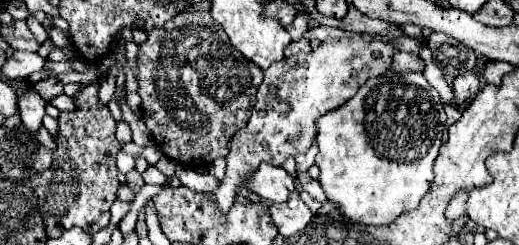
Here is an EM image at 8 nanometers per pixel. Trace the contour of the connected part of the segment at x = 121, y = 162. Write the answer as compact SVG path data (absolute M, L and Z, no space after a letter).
M120 149L116 157L116 165L119 172L126 175L127 173L135 169L135 160L132 156L124 153L124 151Z

